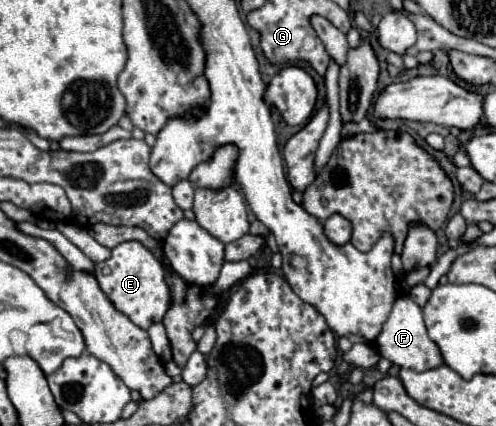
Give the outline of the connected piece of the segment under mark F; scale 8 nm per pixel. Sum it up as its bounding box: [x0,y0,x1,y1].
[374,295,444,371]

